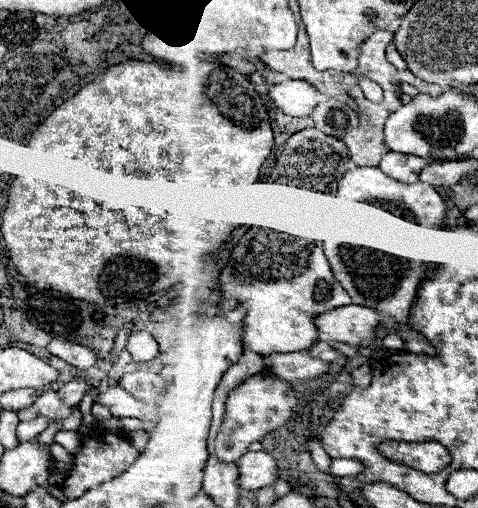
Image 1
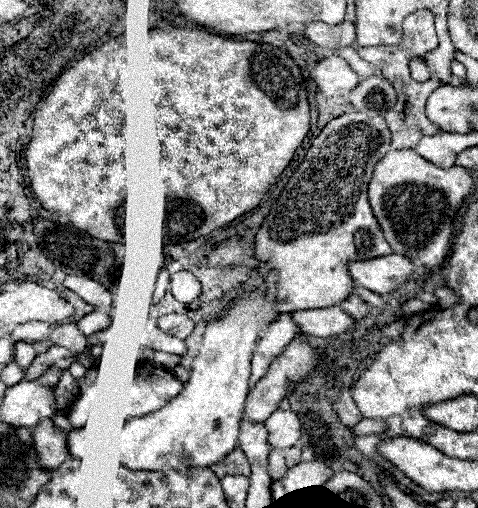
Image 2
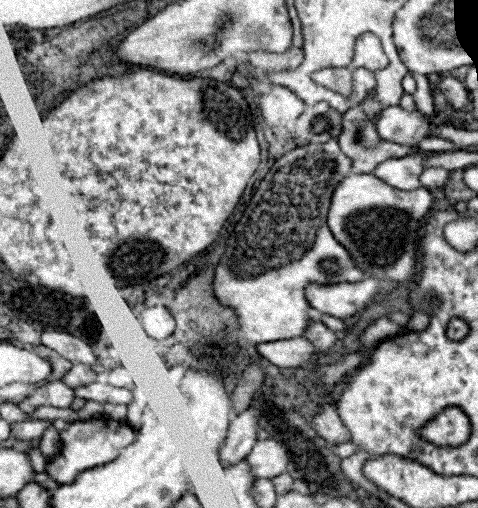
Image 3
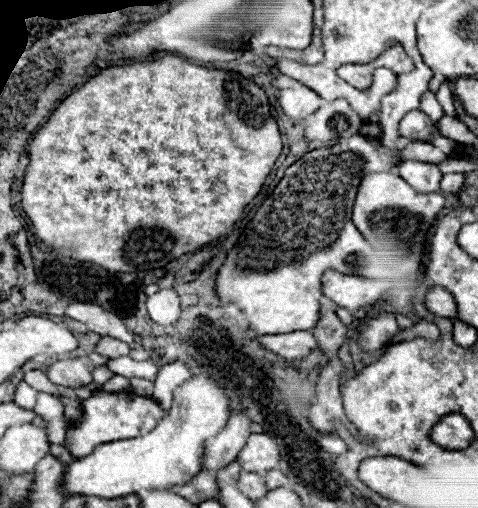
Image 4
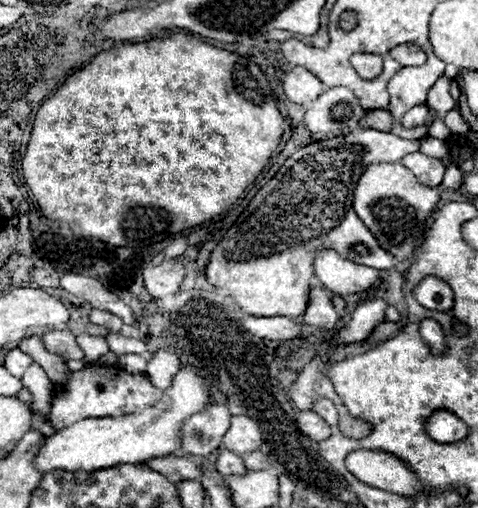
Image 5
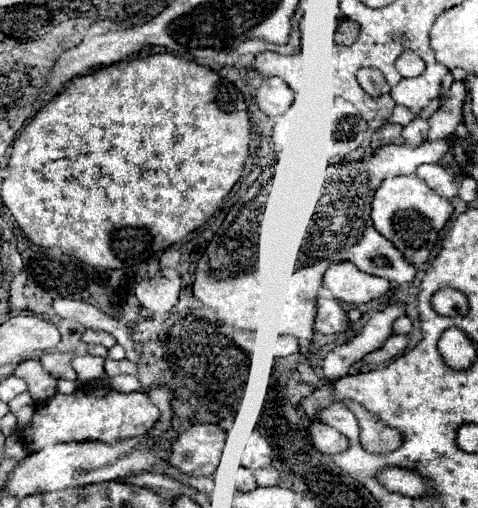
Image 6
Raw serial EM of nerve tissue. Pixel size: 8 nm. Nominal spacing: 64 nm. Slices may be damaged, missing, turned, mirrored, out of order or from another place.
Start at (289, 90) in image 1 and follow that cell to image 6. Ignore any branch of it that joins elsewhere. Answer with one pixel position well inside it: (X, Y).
(274, 97)

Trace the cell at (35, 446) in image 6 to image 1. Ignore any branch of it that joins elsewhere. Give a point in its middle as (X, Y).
(104, 455)

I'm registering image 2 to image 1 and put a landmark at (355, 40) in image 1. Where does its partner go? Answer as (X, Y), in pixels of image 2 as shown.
(405, 16)

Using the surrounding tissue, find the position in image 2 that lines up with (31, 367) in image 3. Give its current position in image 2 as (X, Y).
(49, 307)

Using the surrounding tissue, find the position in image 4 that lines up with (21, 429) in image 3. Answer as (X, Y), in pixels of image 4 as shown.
(47, 400)

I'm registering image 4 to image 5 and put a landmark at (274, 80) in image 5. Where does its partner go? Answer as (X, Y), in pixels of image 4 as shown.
(265, 96)

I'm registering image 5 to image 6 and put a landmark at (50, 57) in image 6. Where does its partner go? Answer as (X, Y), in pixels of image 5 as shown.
(69, 32)

